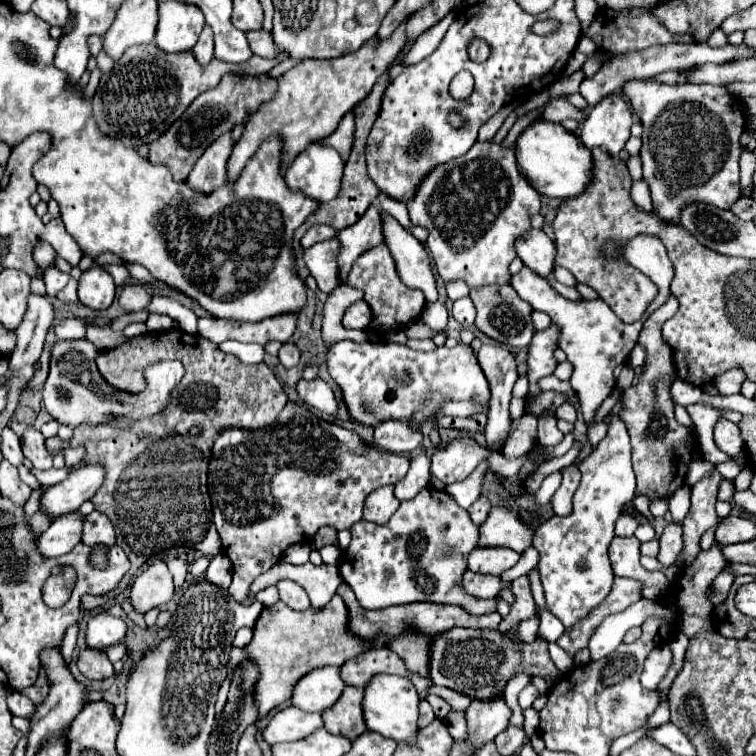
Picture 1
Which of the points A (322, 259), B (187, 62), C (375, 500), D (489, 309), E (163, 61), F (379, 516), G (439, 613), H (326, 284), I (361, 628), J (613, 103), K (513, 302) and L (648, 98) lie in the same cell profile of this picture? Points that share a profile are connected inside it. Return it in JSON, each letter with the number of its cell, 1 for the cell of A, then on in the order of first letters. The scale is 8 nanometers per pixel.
{"A":1,"B":2,"C":3,"D":4,"E":2,"F":3,"G":5,"H":1,"I":5,"J":6,"K":4,"L":7}

